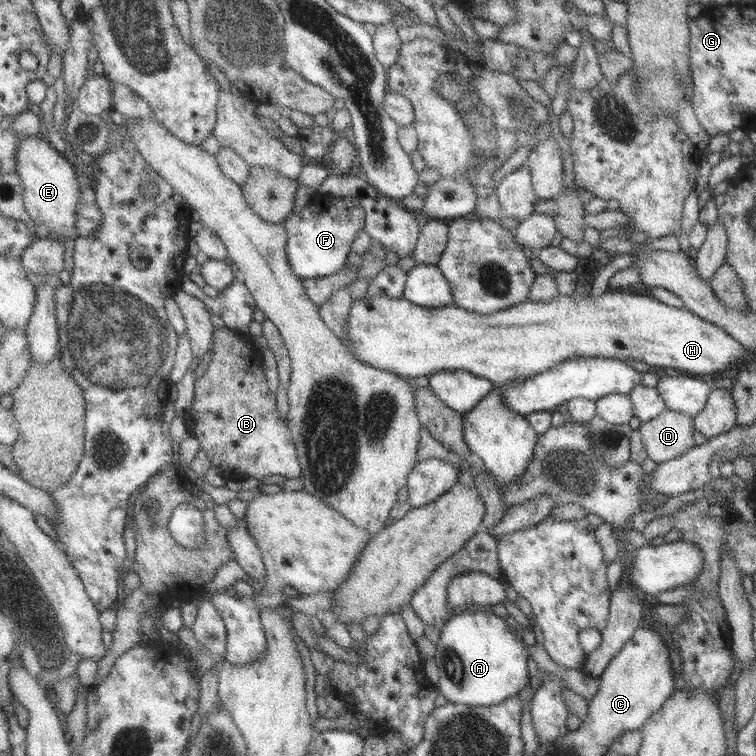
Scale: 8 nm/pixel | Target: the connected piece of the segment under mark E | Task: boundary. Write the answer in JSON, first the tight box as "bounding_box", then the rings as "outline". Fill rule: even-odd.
{"bounding_box":[17,133,81,240],"outline":[[[36,133],[33,137],[21,137],[19,151],[17,151],[17,172],[23,180],[25,190],[24,204],[33,220],[37,225],[45,225],[49,228],[51,236],[65,240],[67,236],[73,235],[73,238],[79,237],[79,201],[81,201],[81,190],[77,175],[79,169],[71,161],[65,158],[57,148],[51,146],[51,142],[45,137],[44,133]]]}

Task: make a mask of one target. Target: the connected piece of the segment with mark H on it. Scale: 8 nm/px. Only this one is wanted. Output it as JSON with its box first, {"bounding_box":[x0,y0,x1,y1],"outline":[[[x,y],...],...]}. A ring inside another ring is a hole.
{"bounding_box":[347,289,745,388],"outline":[[[607,289],[599,296],[591,297],[577,296],[577,294],[559,295],[551,300],[543,300],[543,302],[533,302],[531,300],[527,302],[521,302],[521,304],[515,304],[515,307],[507,308],[505,311],[500,311],[494,314],[477,314],[470,312],[465,308],[460,308],[457,304],[451,304],[442,308],[426,308],[415,304],[412,300],[407,300],[404,296],[401,298],[391,297],[371,297],[367,294],[361,299],[355,299],[353,307],[350,311],[347,327],[348,329],[348,348],[349,351],[359,360],[365,364],[373,365],[374,367],[384,369],[388,372],[400,375],[407,379],[415,380],[415,378],[424,376],[431,380],[437,372],[453,371],[453,370],[465,370],[479,376],[491,380],[497,387],[503,388],[509,383],[519,380],[526,380],[537,374],[544,374],[549,368],[557,365],[557,363],[564,362],[581,356],[582,358],[589,357],[601,357],[601,358],[613,358],[619,361],[624,359],[634,359],[637,361],[643,361],[648,366],[662,366],[665,368],[677,368],[680,372],[695,372],[699,376],[705,376],[705,374],[713,374],[715,372],[721,372],[725,368],[731,368],[735,364],[741,364],[745,360],[745,348],[736,342],[729,334],[721,331],[715,324],[700,320],[697,316],[689,313],[685,308],[673,308],[669,307],[659,300],[655,300],[651,295],[641,295],[637,292],[632,292],[630,289]]]}

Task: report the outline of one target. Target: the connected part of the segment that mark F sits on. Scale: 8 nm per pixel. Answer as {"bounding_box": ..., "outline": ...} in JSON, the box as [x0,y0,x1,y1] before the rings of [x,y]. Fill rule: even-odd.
{"bounding_box":[285,196,366,278],"outline":[[[355,196],[345,198],[336,198],[329,202],[329,198],[321,198],[319,202],[311,202],[309,206],[293,213],[285,220],[285,228],[289,232],[288,254],[289,264],[293,266],[293,272],[297,276],[305,278],[321,278],[339,272],[348,264],[353,243],[357,240],[357,235],[361,233],[366,225],[366,210],[363,207],[362,200]]]}

